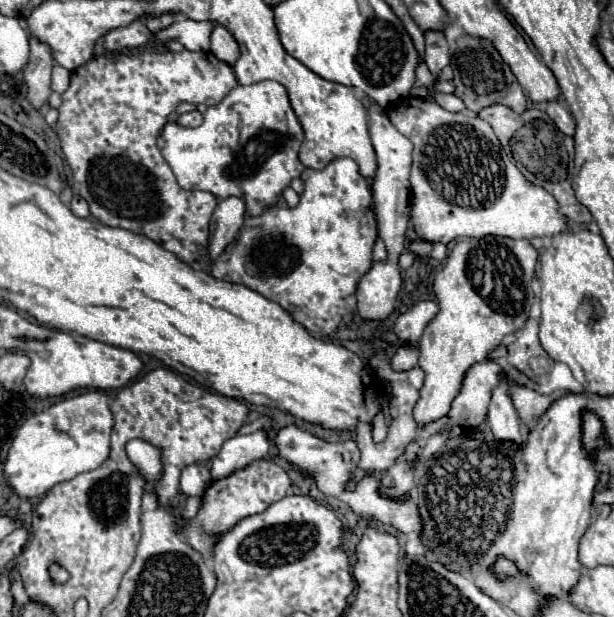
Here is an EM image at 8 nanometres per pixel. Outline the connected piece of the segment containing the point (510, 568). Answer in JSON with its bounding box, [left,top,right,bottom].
[491,556,521,580]

